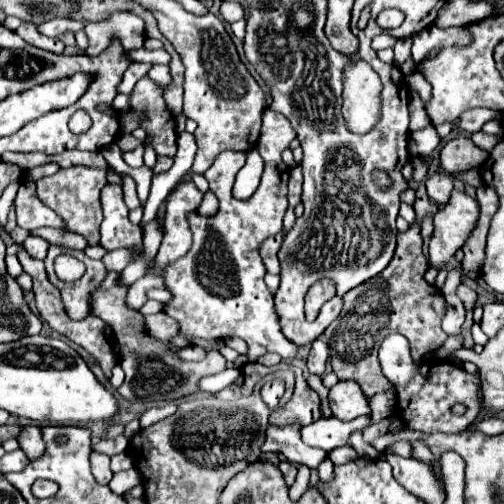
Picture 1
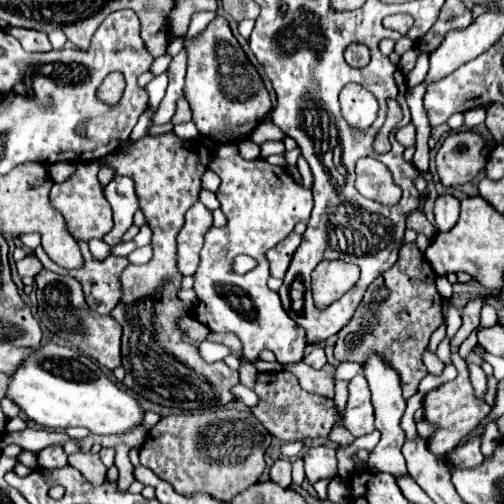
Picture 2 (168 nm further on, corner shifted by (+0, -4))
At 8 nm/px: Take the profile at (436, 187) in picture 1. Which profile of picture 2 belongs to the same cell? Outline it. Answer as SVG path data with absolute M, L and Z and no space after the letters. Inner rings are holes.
M440 196L436 200L434 214L436 214L436 226L438 226L438 230L440 232L448 232L458 222L460 202L454 196Z

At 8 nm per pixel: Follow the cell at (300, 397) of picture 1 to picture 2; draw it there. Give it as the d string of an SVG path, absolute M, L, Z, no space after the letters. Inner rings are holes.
M288 370L260 374L254 392L260 396L260 404L252 408L252 414L260 420L264 428L268 428L272 436L276 436L282 442L294 442L294 440L306 440L306 438L312 438L312 440L328 438L332 428L340 420L334 400L302 390L296 376L290 374Z

